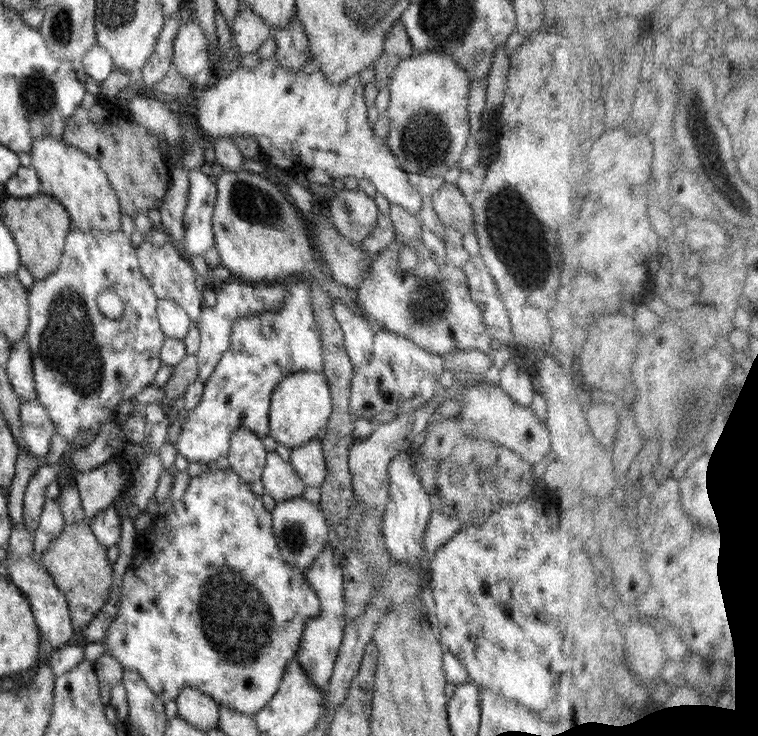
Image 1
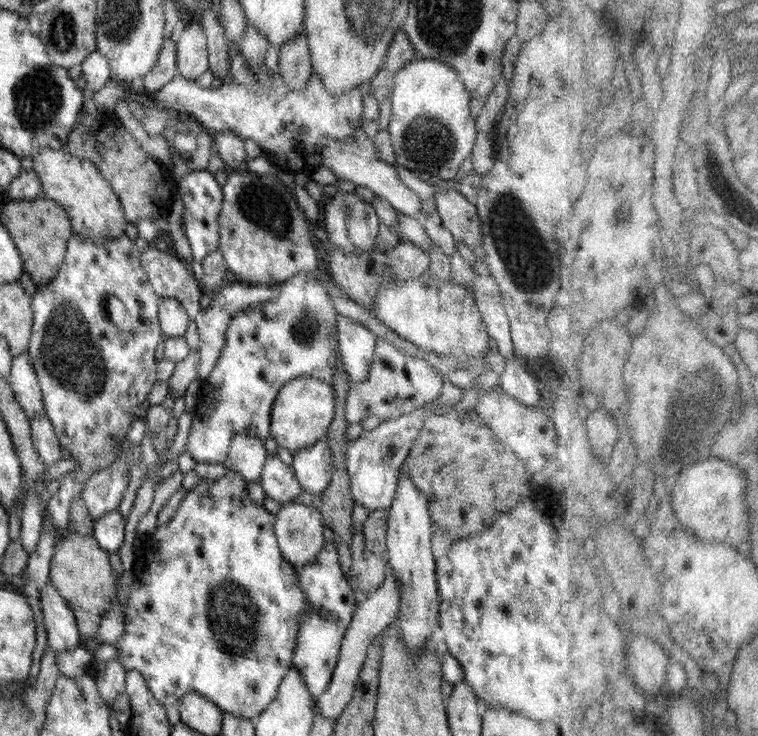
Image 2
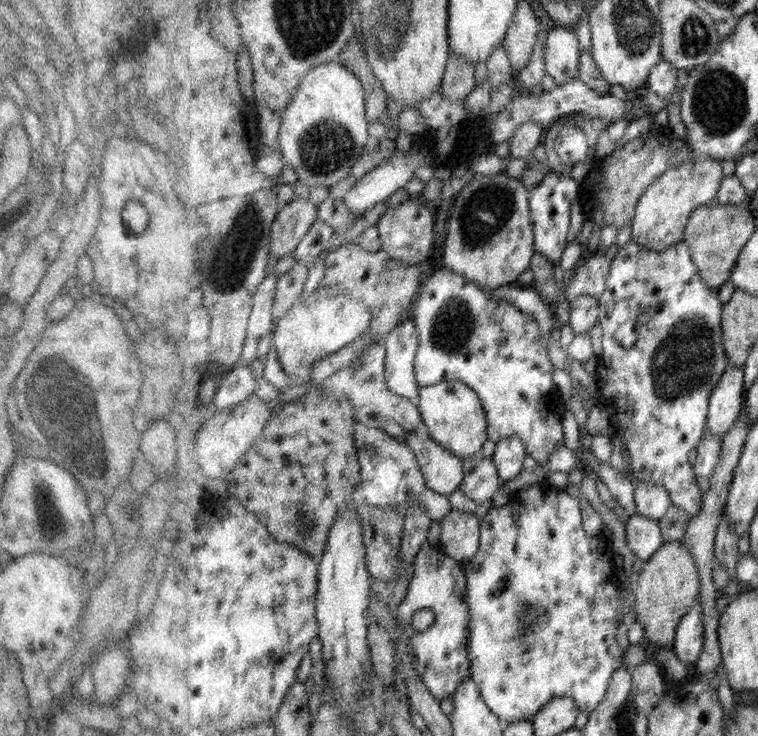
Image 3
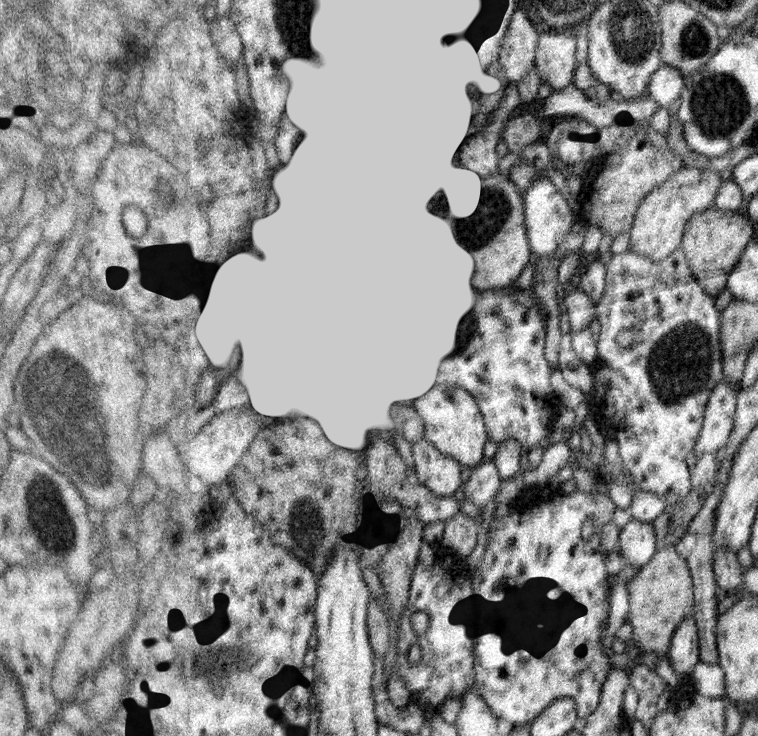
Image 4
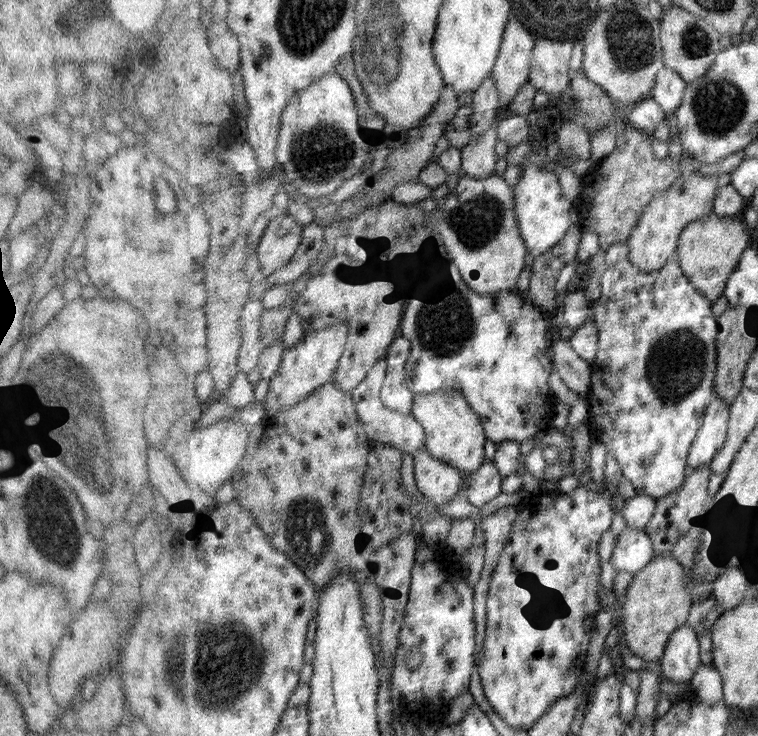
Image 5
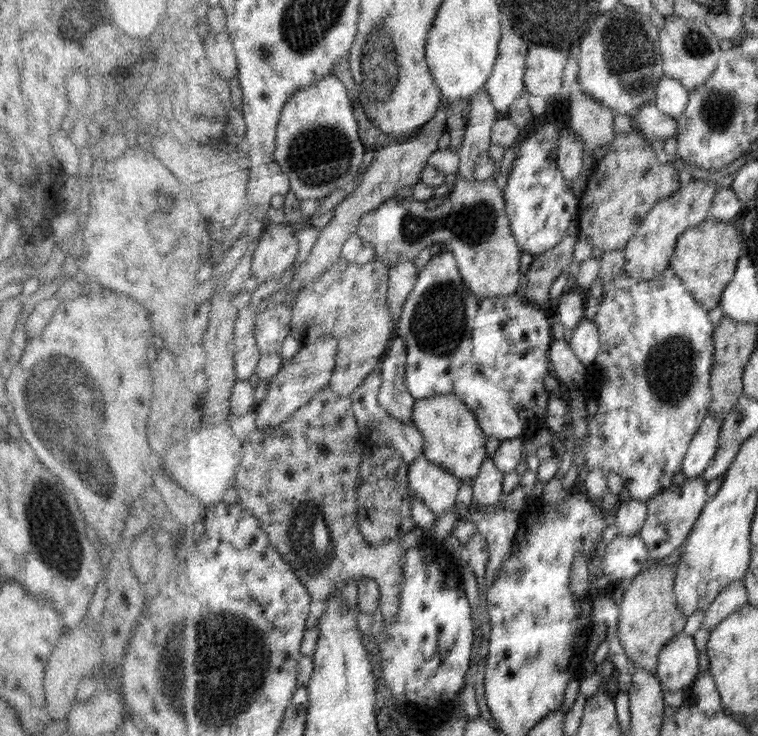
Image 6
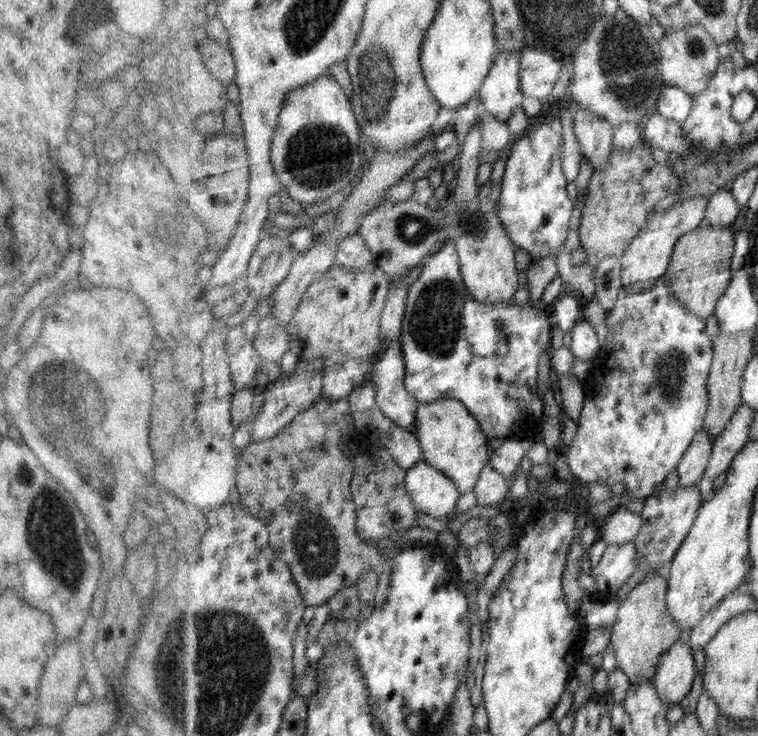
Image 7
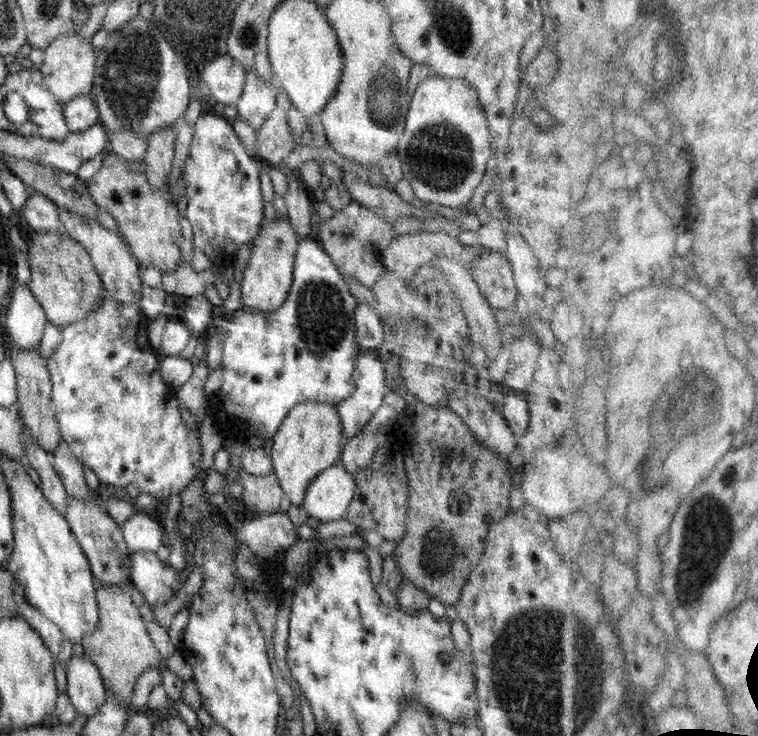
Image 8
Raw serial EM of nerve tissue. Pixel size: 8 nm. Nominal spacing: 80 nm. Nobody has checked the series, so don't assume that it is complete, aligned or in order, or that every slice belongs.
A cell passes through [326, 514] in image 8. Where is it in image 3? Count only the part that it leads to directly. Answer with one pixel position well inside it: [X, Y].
[444, 473]

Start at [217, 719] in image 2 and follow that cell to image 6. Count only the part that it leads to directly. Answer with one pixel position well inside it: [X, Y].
[551, 731]

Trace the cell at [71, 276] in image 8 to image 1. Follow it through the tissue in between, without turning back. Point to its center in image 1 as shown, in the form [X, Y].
[37, 225]

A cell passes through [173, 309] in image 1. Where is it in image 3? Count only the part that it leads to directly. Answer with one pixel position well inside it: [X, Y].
[584, 311]

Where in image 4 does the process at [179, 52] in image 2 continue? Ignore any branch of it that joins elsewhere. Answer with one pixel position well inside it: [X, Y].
[556, 59]

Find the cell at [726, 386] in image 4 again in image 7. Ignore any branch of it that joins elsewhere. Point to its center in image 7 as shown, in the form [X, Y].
[692, 470]

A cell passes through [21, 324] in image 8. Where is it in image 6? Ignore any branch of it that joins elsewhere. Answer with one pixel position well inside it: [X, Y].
[745, 300]

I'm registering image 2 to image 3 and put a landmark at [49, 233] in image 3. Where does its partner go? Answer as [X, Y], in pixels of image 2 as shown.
[708, 233]

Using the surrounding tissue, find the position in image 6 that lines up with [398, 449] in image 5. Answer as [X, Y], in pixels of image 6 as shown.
[398, 449]

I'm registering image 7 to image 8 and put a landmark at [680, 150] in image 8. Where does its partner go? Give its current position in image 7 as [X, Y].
[77, 150]

